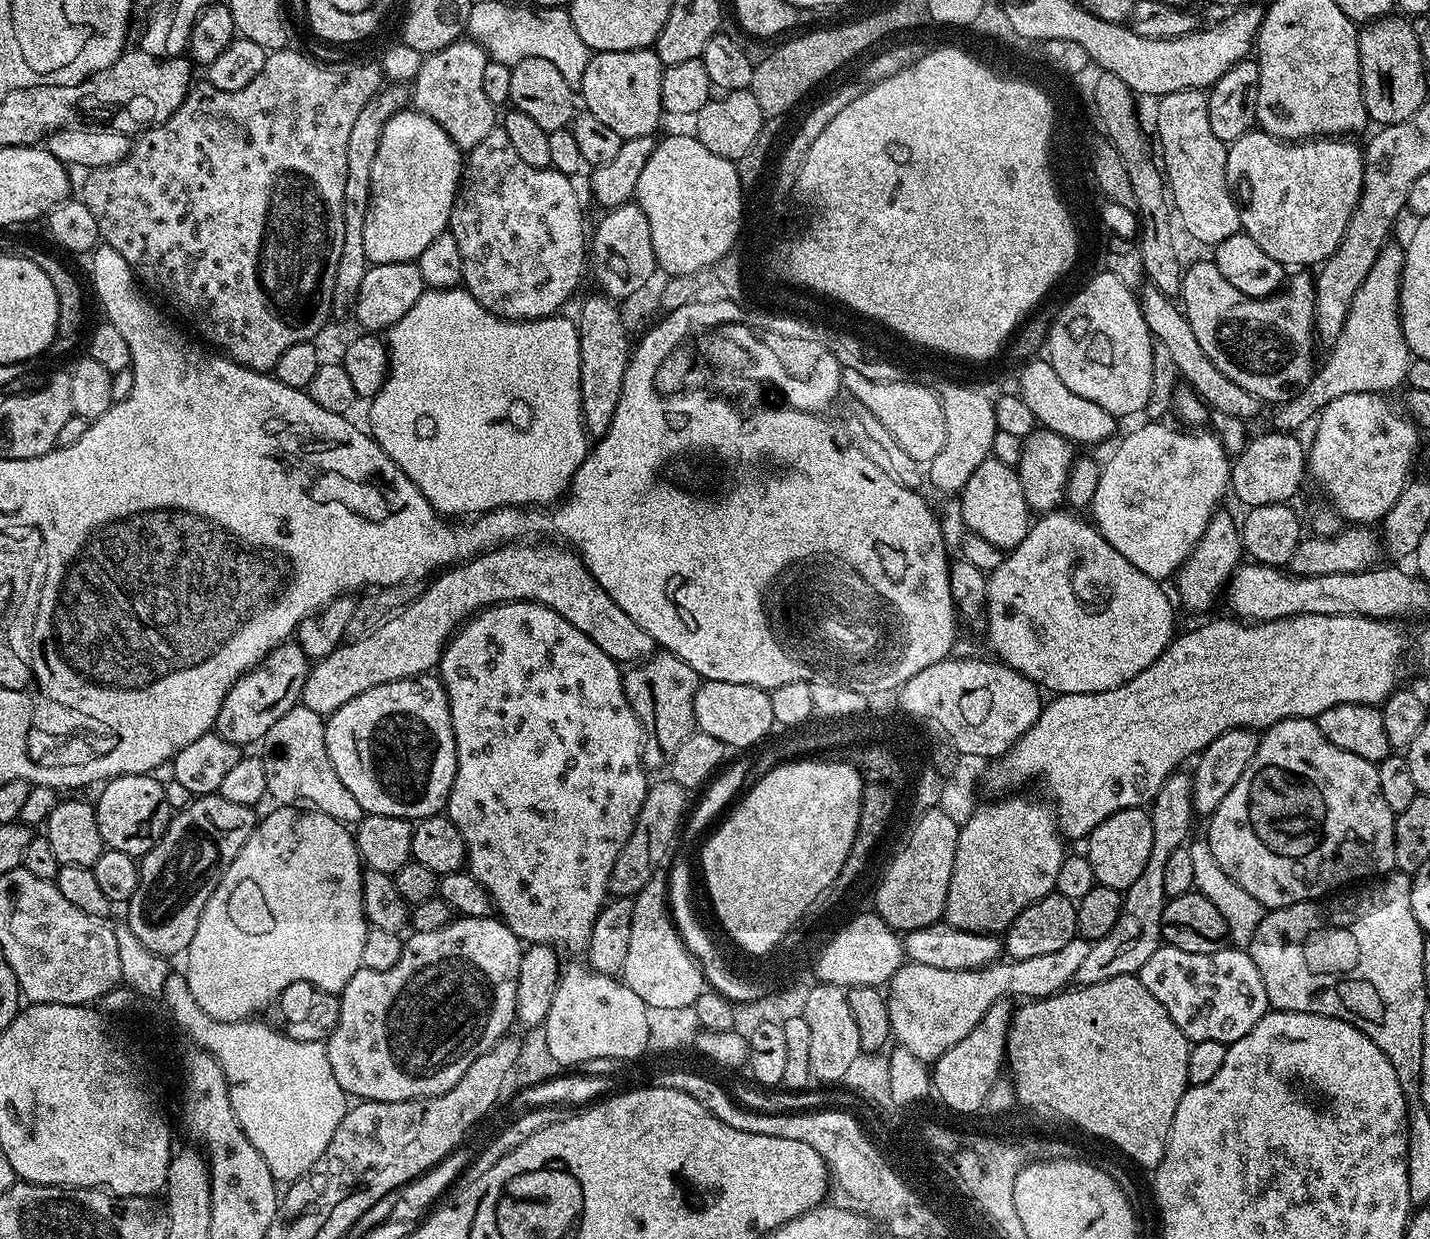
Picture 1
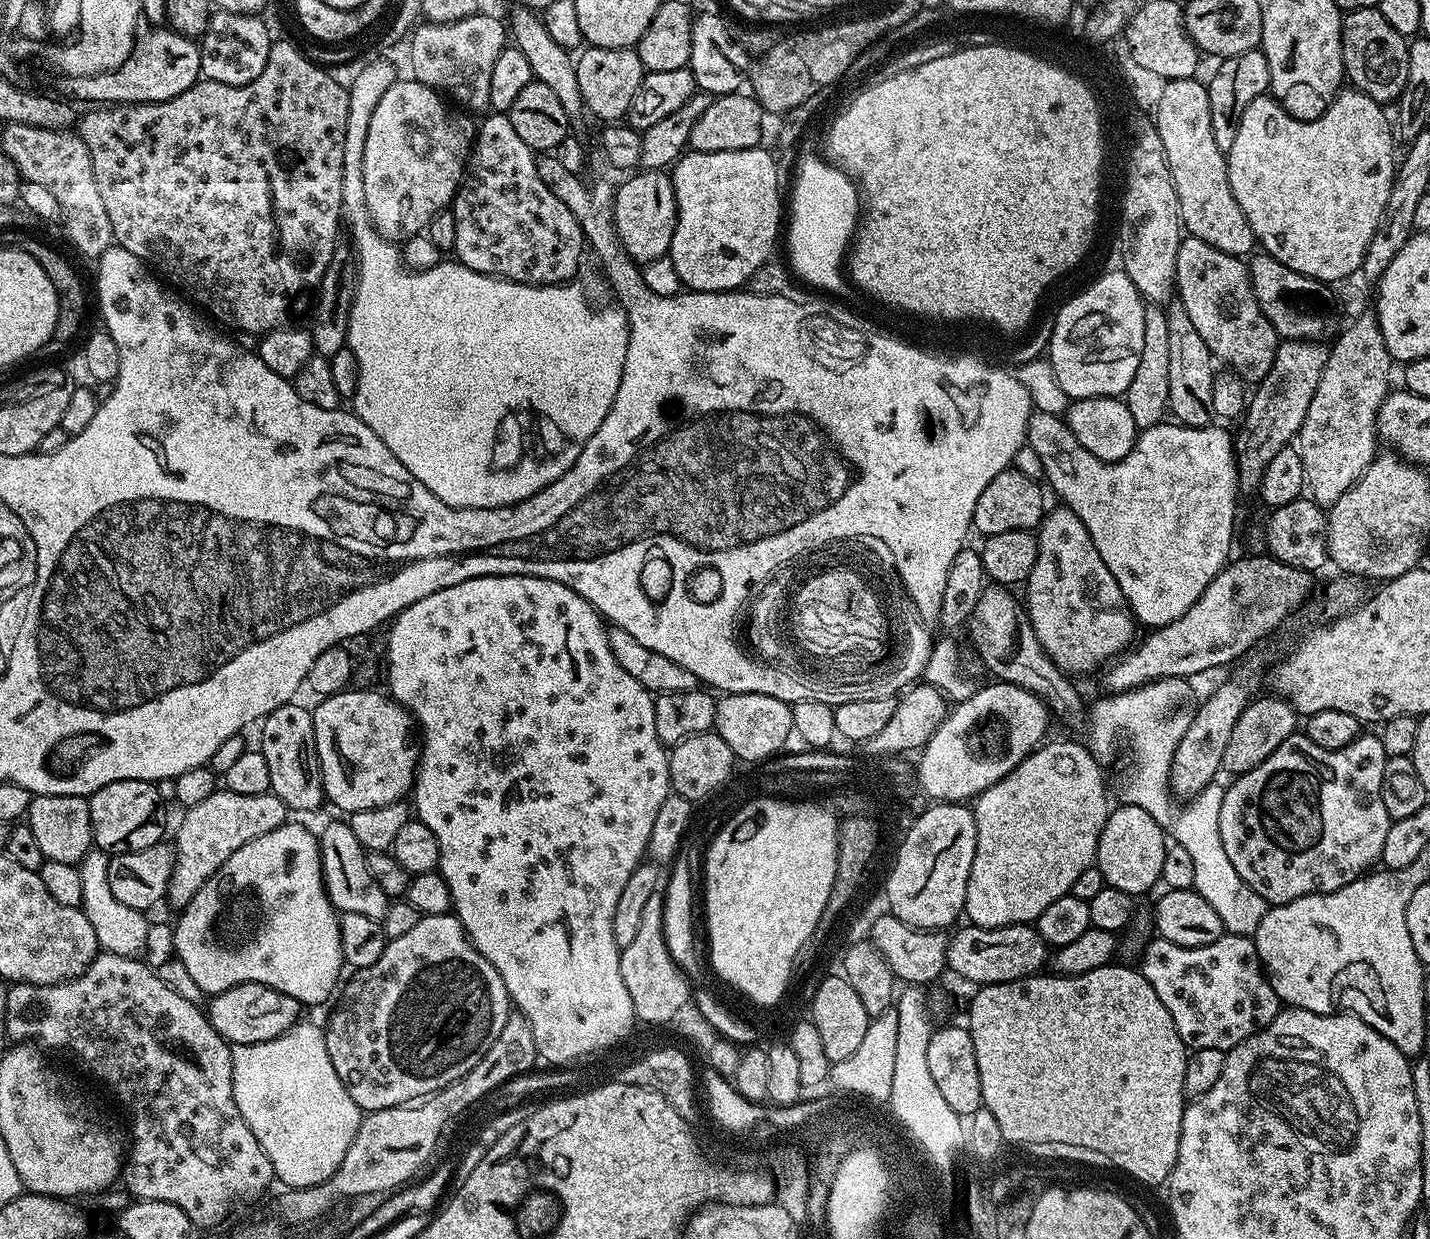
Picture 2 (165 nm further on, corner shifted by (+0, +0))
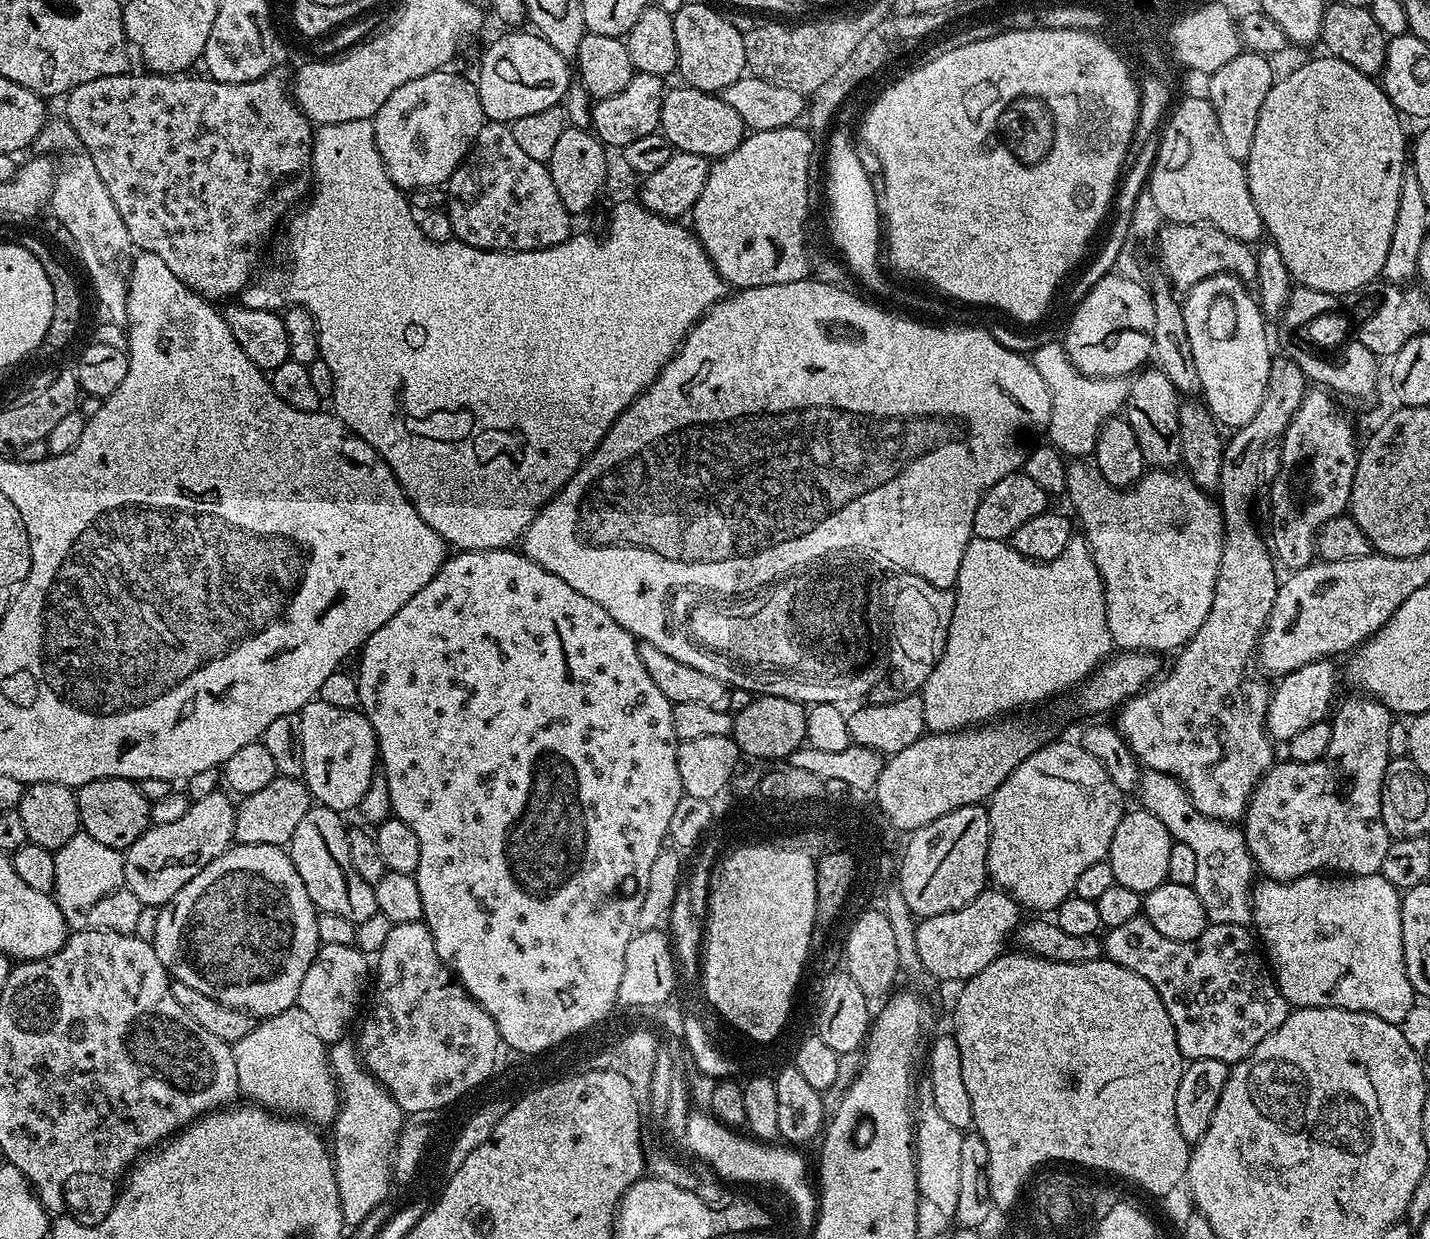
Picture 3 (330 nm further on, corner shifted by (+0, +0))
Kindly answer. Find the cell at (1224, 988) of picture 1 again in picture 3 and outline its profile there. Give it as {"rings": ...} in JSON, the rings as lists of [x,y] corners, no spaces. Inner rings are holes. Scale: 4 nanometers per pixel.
{"rings":[[[1141,914],[1130,918],[1130,922],[1123,926],[1114,926],[1103,933],[1103,959],[1126,966],[1126,970],[1134,970],[1134,974],[1146,978],[1146,982],[1158,990],[1158,998],[1162,998],[1166,1014],[1170,1014],[1170,1022],[1176,1031],[1176,1045],[1185,1061],[1218,1058],[1223,1064],[1231,1066],[1245,1060],[1262,1038],[1278,1030],[1278,1026],[1286,1022],[1290,1011],[1289,1002],[1280,993],[1253,933],[1248,931],[1243,924],[1209,923],[1207,930],[1198,938],[1190,942],[1174,942],[1174,938],[1158,934],[1158,930],[1154,930],[1154,926],[1150,926],[1148,919]]]}

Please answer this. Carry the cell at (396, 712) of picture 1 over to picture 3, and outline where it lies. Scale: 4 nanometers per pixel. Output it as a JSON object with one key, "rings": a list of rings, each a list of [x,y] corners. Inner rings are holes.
{"rings":[[[319,698],[301,708],[298,719],[304,759],[302,779],[313,801],[341,814],[347,813],[347,808],[355,809],[378,768],[376,732],[370,722],[363,711],[330,706]]]}

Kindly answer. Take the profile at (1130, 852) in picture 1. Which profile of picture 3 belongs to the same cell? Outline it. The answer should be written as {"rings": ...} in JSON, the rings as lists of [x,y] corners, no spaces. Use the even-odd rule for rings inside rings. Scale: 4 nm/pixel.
{"rings":[[[1145,810],[1137,811],[1125,811],[1124,817],[1118,822],[1118,830],[1114,830],[1114,838],[1110,838],[1107,861],[1114,870],[1117,884],[1146,894],[1167,881],[1170,846],[1174,841],[1166,826],[1158,822],[1154,814]]]}

